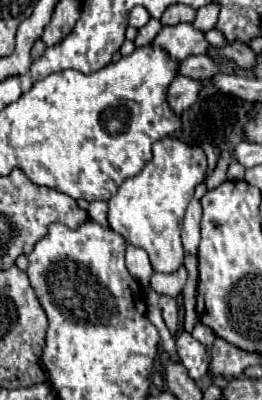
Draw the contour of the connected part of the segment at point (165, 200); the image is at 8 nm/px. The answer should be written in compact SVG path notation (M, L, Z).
M167 137L153 145L153 159L145 169L123 181L119 191L107 201L107 219L113 231L125 237L125 241L141 247L149 253L151 265L159 273L177 273L183 265L181 227L185 209L195 193L195 187L205 181L207 159L199 147L189 147L179 139Z

